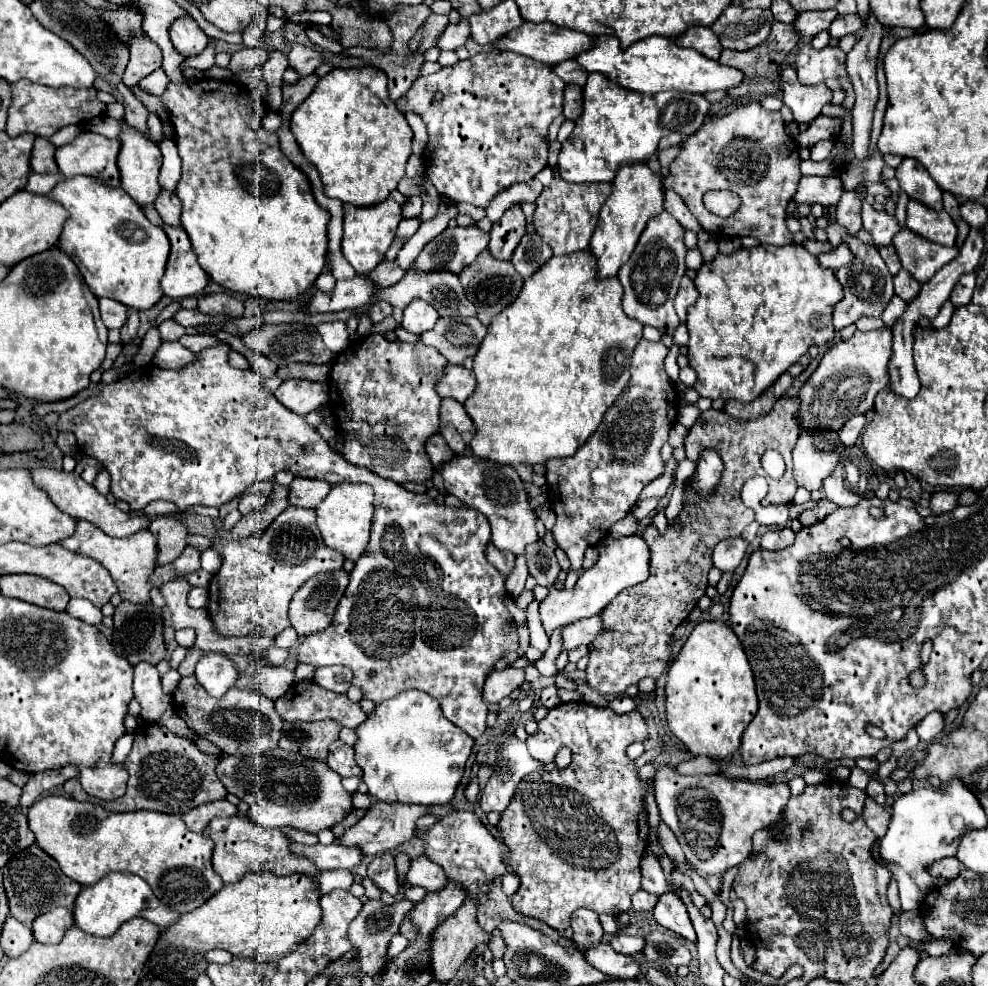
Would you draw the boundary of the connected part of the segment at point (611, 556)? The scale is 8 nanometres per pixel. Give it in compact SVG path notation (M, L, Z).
M631 534L631 536L623 536L619 540L607 536L605 540L599 542L597 548L599 548L597 564L579 576L577 586L573 590L563 590L563 592L551 590L549 596L541 602L539 614L541 614L541 622L545 626L545 632L549 636L553 634L555 628L561 628L575 620L599 614L621 590L641 584L649 578L649 548L647 548L647 542L643 540L643 536Z

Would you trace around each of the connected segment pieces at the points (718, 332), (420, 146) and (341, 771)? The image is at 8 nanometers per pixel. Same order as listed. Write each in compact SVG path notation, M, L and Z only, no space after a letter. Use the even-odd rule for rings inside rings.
M801 244L791 246L753 246L739 248L733 254L717 254L709 264L697 272L695 286L699 290L697 302L687 314L687 358L697 372L695 390L705 398L733 398L751 402L765 392L791 364L795 364L815 344L827 344L835 338L833 308L843 298L841 284L831 268L823 268Z
M405 113L405 117L412 128L414 137L412 140L412 153L423 154L429 140L426 124L415 113Z
M341 740L331 744L327 758L329 758L329 768L335 770L341 778L347 778L347 776L361 778L363 776L363 770L355 764L355 750L343 744Z

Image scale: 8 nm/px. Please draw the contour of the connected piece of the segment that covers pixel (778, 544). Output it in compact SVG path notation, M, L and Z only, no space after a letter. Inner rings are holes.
M783 528L777 532L765 532L761 536L761 546L765 550L783 550L795 542L795 532L791 528Z

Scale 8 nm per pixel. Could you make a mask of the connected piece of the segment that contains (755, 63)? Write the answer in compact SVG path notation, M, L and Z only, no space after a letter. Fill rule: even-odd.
M775 22L771 28L771 36L767 36L767 40L755 48L749 48L747 52L735 52L735 50L723 50L719 64L723 66L731 66L743 72L745 82L741 82L735 88L729 88L727 94L731 98L741 98L741 96L751 96L751 98L763 98L763 96L773 96L779 92L779 64L783 62L783 58L797 46L799 42L799 34L795 32L793 24L783 24L783 22Z

